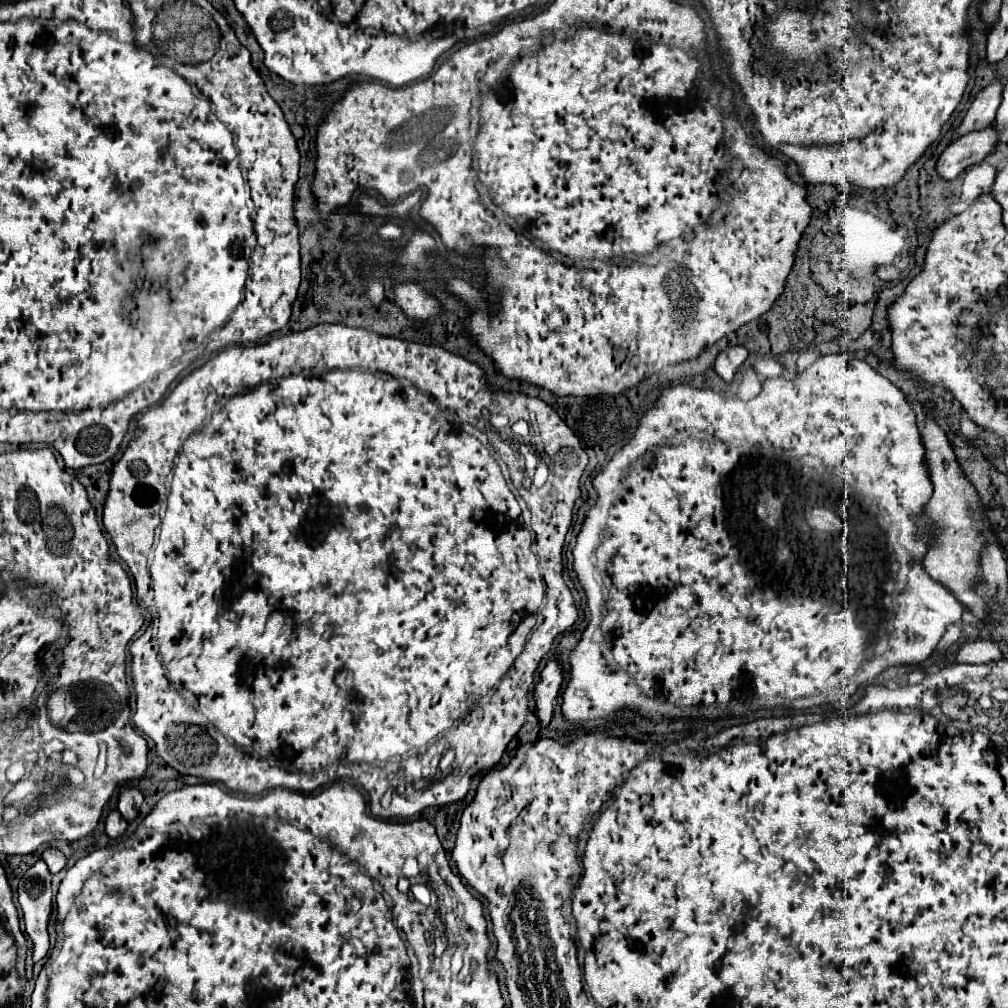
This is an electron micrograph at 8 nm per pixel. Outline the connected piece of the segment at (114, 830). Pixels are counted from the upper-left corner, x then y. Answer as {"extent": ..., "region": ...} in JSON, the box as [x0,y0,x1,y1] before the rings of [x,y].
{"extent":[106,809,126,839],"region":[[[112,809],[110,813],[108,813],[108,817],[106,817],[106,833],[108,833],[108,837],[110,839],[116,839],[116,837],[120,837],[124,831],[126,831],[126,819],[120,815],[120,811],[118,809]]]}

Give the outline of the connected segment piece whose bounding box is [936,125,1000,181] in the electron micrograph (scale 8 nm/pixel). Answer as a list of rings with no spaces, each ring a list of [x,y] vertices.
[[[990,125],[982,131],[972,131],[972,133],[966,133],[962,137],[954,139],[944,149],[944,153],[940,155],[940,159],[936,163],[938,175],[946,181],[956,179],[970,165],[984,161],[984,157],[994,151],[998,137],[1000,137],[1000,133],[994,129],[994,125]]]

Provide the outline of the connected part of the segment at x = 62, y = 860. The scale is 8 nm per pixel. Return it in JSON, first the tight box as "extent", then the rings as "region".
{"extent":[42,849,66,873],"region":[[[46,849],[46,851],[42,853],[42,859],[46,861],[50,873],[58,873],[58,871],[62,871],[64,865],[66,865],[66,857],[64,857],[58,849]]]}

